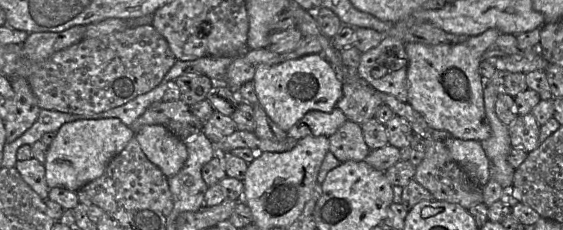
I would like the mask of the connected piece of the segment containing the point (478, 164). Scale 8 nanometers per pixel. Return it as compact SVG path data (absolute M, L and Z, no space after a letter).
M450 137L444 144L475 185L482 188L488 183L491 178L489 160L481 142Z

